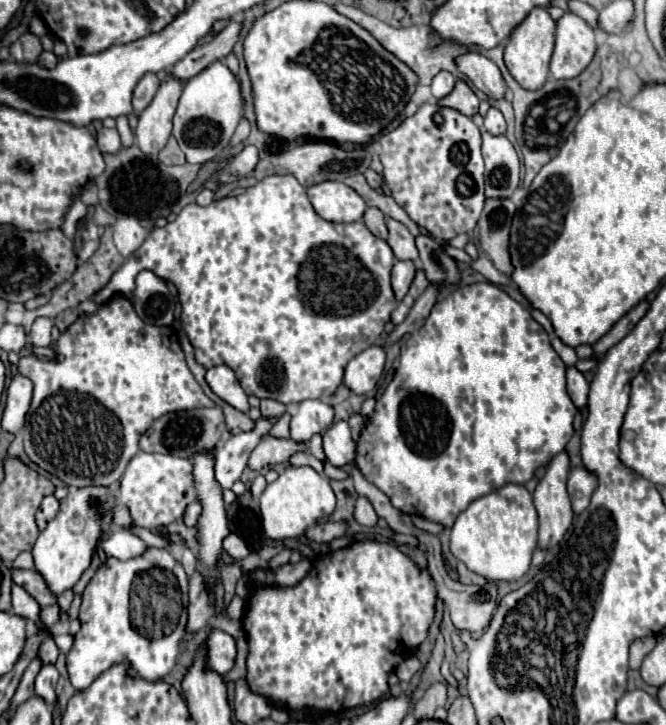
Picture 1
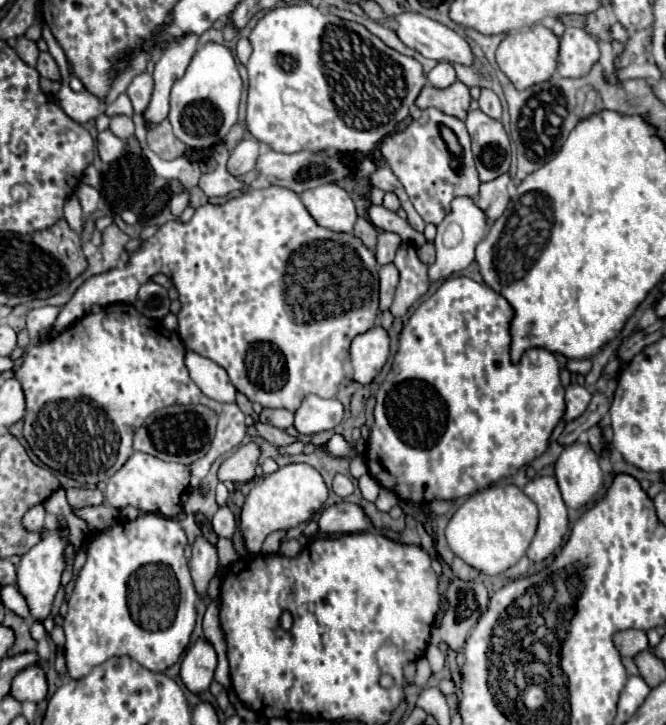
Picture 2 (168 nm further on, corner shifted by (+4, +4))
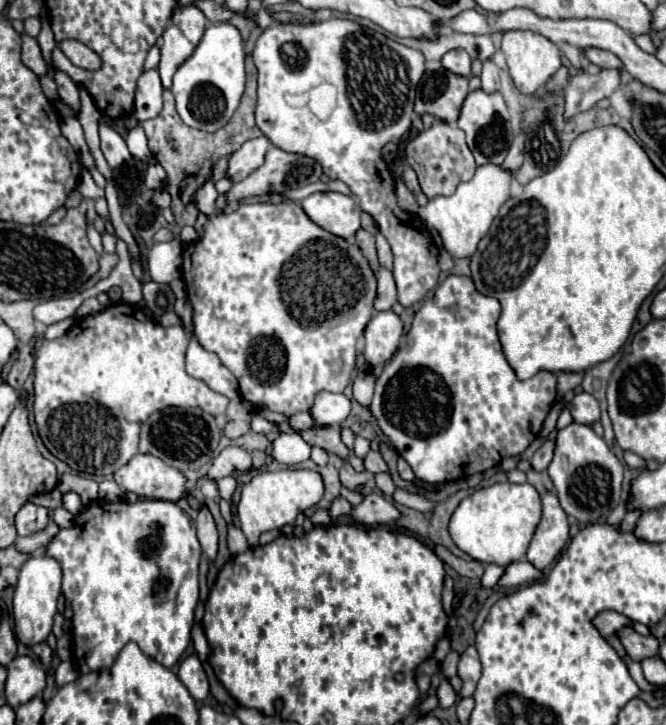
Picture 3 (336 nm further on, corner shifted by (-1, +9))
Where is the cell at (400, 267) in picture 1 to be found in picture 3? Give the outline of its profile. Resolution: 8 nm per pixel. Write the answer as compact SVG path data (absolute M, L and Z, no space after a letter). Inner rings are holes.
M381 267L381 273L377 273L375 311L389 311L395 303L397 303L397 285L393 281L393 273Z

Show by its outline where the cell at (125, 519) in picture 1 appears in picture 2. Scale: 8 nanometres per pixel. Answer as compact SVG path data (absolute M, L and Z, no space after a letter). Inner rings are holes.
M66 488L66 498L72 508L102 504L104 496L98 488Z

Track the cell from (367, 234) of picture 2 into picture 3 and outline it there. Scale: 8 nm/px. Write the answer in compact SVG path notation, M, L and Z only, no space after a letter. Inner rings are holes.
M359 229L359 231L357 231L357 235L355 235L355 243L361 247L363 255L369 259L369 265L371 265L371 269L377 273L381 265L379 265L379 261L377 261L375 237L373 237L369 231L365 231L365 229Z

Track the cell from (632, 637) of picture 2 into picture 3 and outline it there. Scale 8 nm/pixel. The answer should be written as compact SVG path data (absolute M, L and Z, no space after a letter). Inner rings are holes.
M615 611L599 613L593 623L595 623L595 627L599 629L599 633L603 637L617 637L621 629L631 627L631 619L625 617L625 615L621 615L621 613L615 613Z

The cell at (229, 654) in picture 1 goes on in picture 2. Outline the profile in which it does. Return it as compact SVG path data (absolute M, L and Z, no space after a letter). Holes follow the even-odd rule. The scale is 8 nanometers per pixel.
M200 638L186 652L180 666L180 678L190 692L202 694L208 690L212 682L214 668L216 668L216 652L204 638Z

